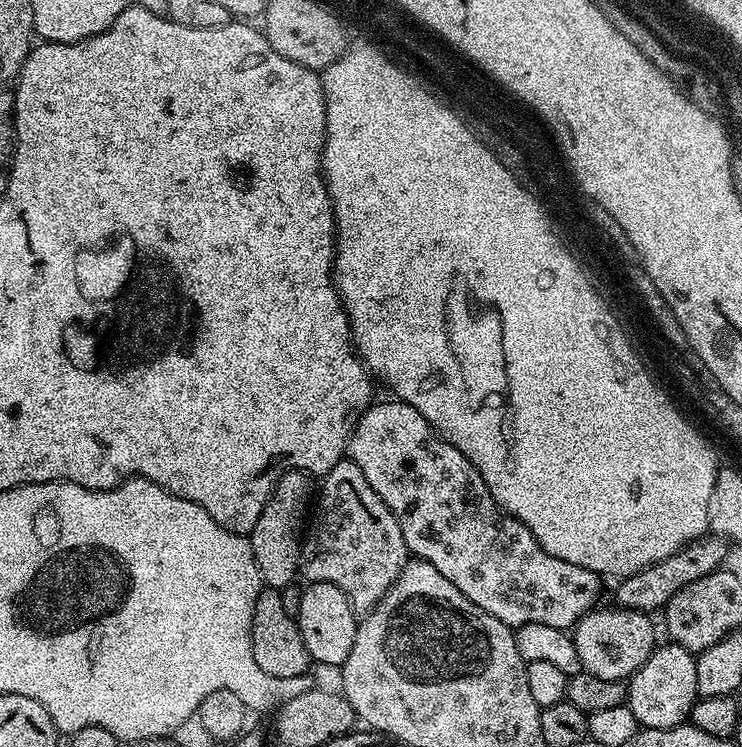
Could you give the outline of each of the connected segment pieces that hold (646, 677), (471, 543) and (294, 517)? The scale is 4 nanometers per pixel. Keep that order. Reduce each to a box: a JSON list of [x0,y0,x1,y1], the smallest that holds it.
[[626,643,698,729],[346,398,602,630],[249,469,314,590]]

